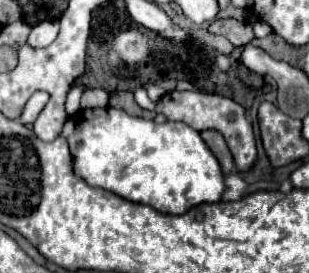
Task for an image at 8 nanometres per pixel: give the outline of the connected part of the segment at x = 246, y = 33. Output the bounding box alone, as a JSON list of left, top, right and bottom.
[208,18,254,46]

